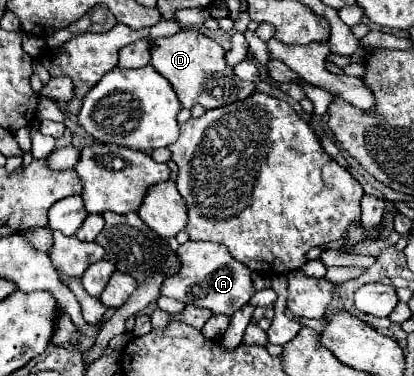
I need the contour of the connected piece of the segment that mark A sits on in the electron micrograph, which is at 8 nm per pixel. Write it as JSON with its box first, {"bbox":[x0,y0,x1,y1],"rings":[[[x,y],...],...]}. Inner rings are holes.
{"bbox":[161,241,255,315],"rings":[[[187,241],[177,249],[177,255],[183,267],[175,275],[165,279],[161,295],[177,299],[181,303],[191,303],[195,307],[205,307],[213,313],[223,313],[223,315],[233,315],[251,299],[251,295],[255,295],[249,267],[235,261],[227,251],[227,247],[219,243]]]}

